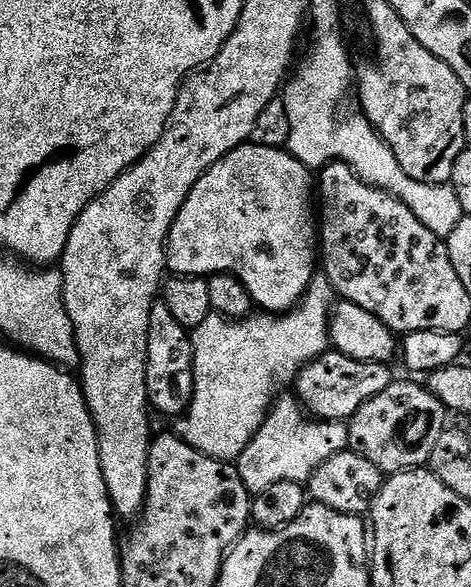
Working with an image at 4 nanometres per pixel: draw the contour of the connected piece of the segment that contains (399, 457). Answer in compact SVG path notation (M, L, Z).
M396 378L347 421L348 447L374 462L385 474L422 468L427 465L438 438L442 438L444 429L449 427L448 419L450 413L444 403L423 383Z

